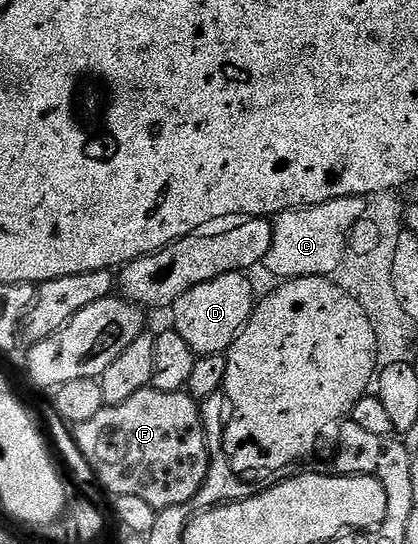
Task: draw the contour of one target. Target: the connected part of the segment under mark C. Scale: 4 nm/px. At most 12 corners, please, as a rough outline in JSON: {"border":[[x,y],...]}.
{"border":[[362,196],[280,212],[265,268],[334,277]]}

